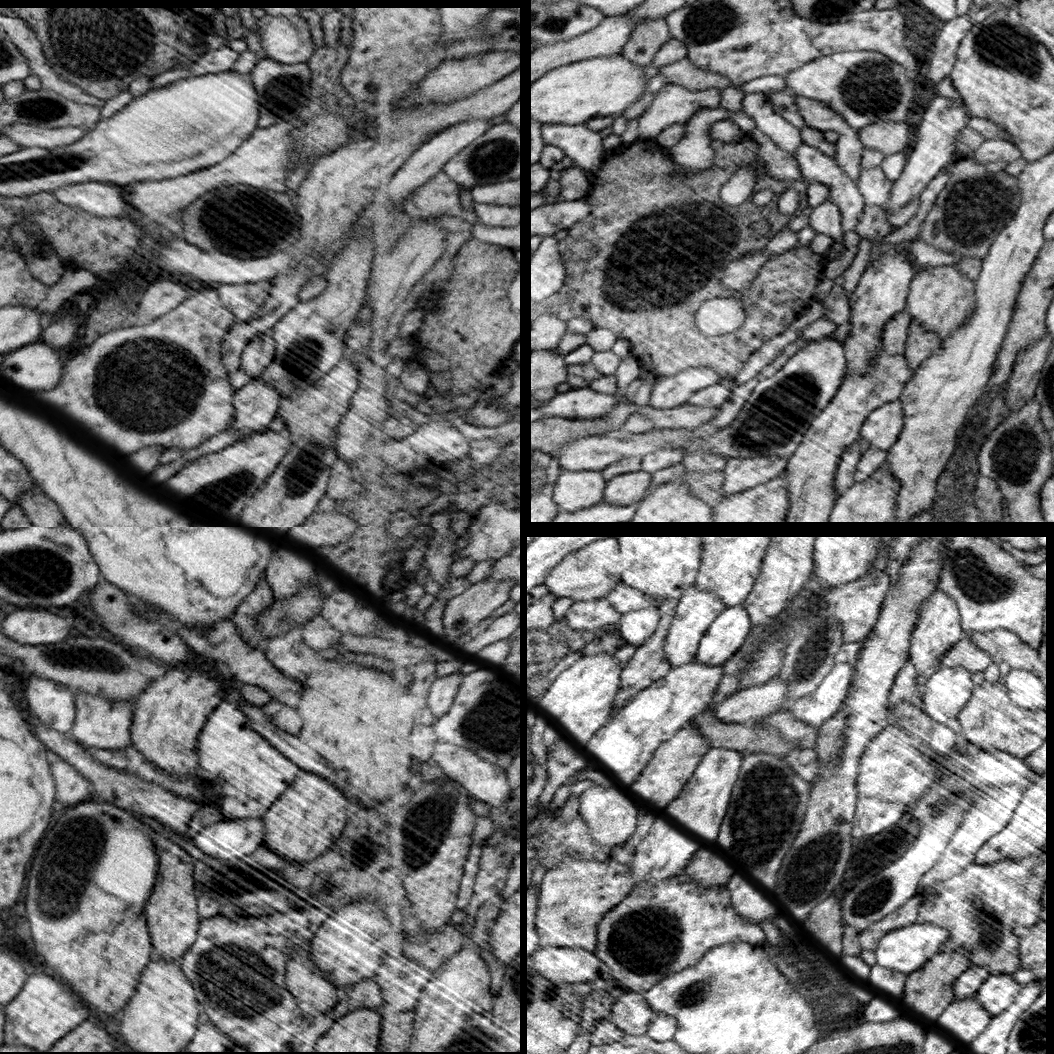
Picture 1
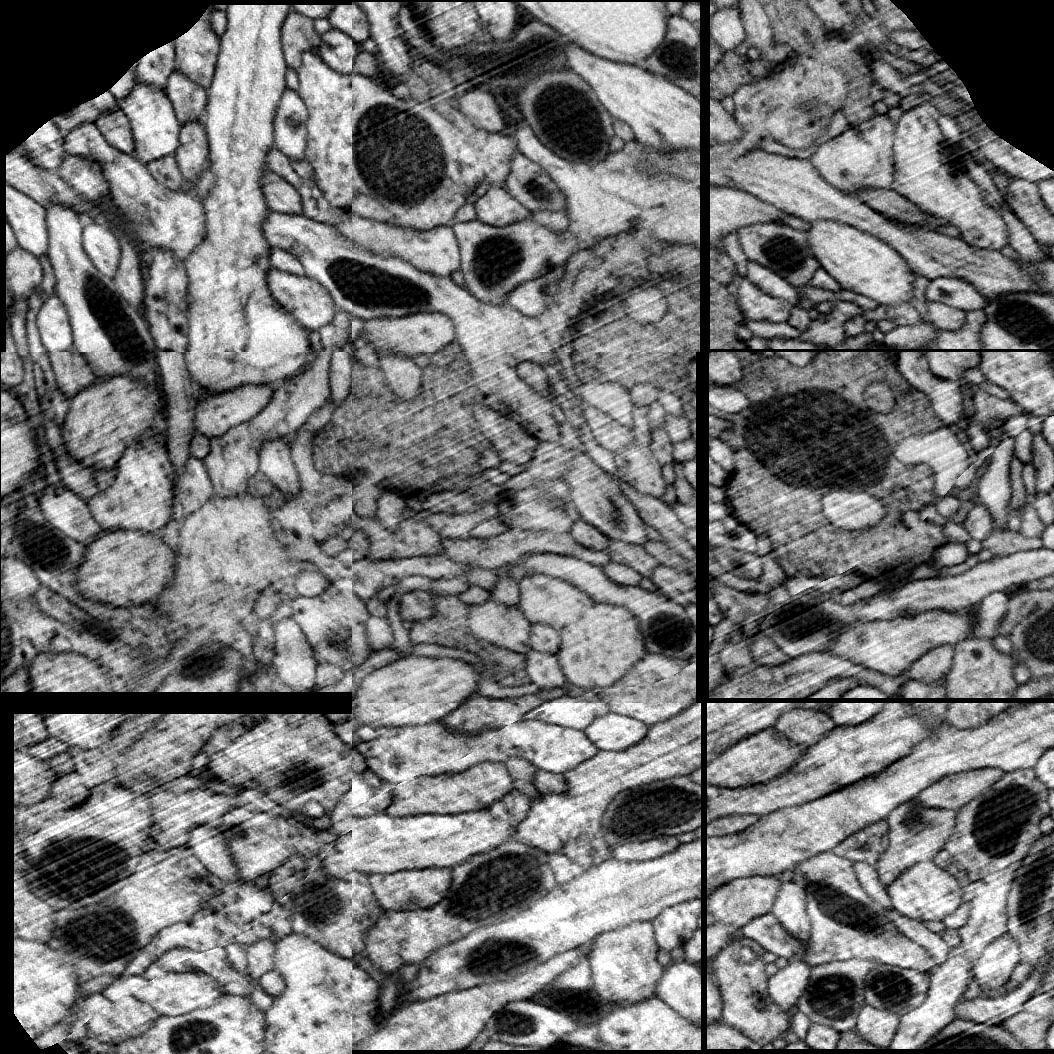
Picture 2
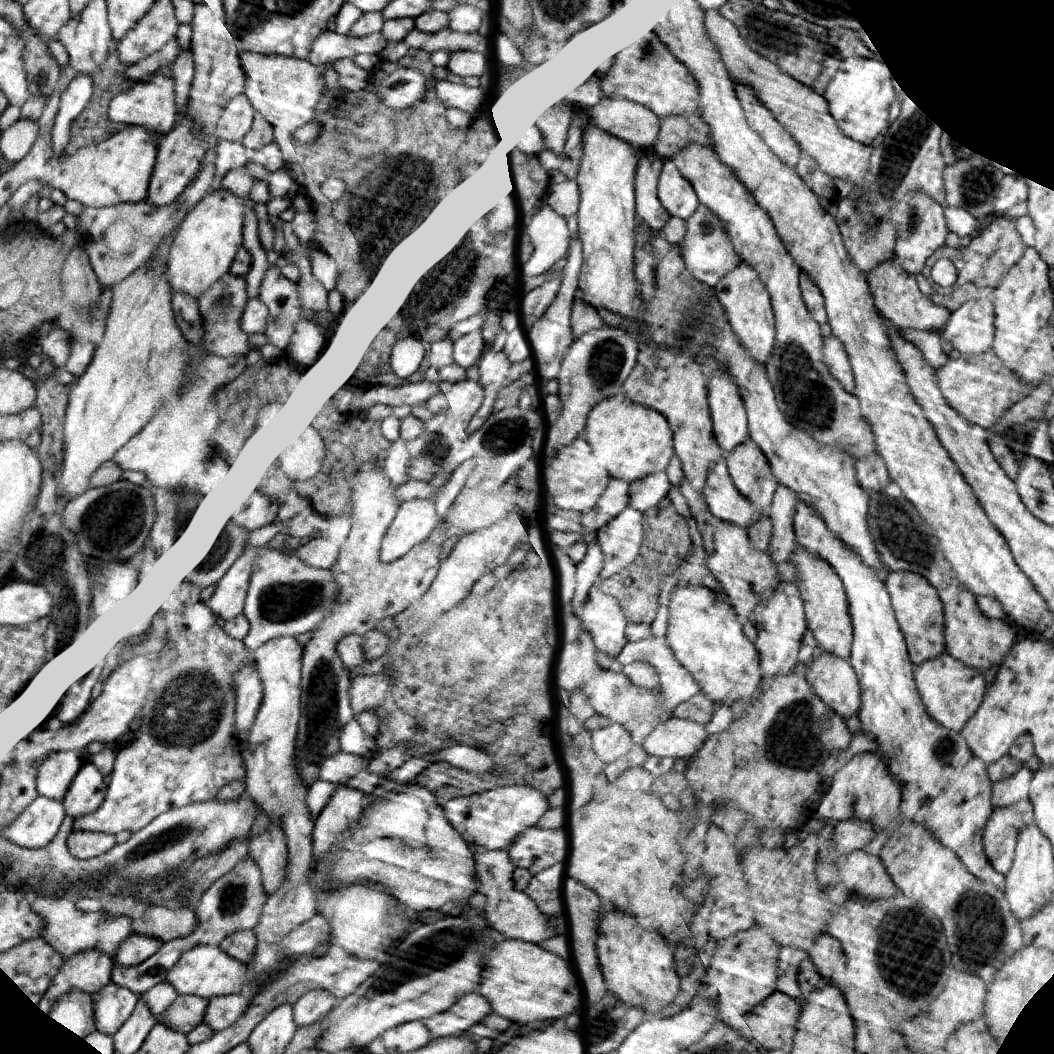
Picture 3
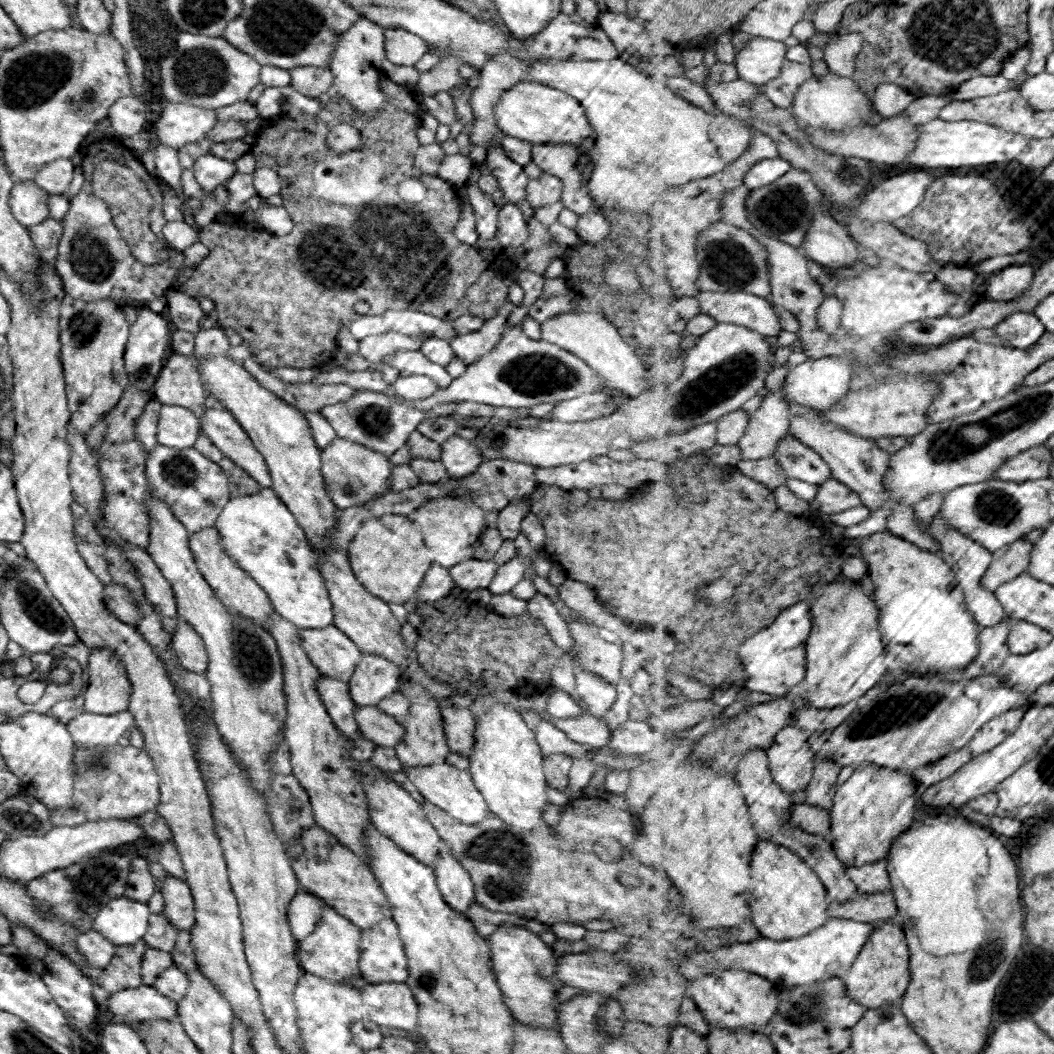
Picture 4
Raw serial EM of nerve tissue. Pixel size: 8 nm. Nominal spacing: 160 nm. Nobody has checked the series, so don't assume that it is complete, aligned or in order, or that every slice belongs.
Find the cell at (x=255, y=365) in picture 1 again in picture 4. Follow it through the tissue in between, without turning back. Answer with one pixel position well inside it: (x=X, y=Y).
(x=748, y=311)

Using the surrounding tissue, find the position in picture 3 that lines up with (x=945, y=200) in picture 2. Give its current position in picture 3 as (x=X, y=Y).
(x=143, y=141)

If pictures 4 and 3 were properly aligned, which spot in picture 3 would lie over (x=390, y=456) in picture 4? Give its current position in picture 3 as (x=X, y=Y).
(x=553, y=378)

